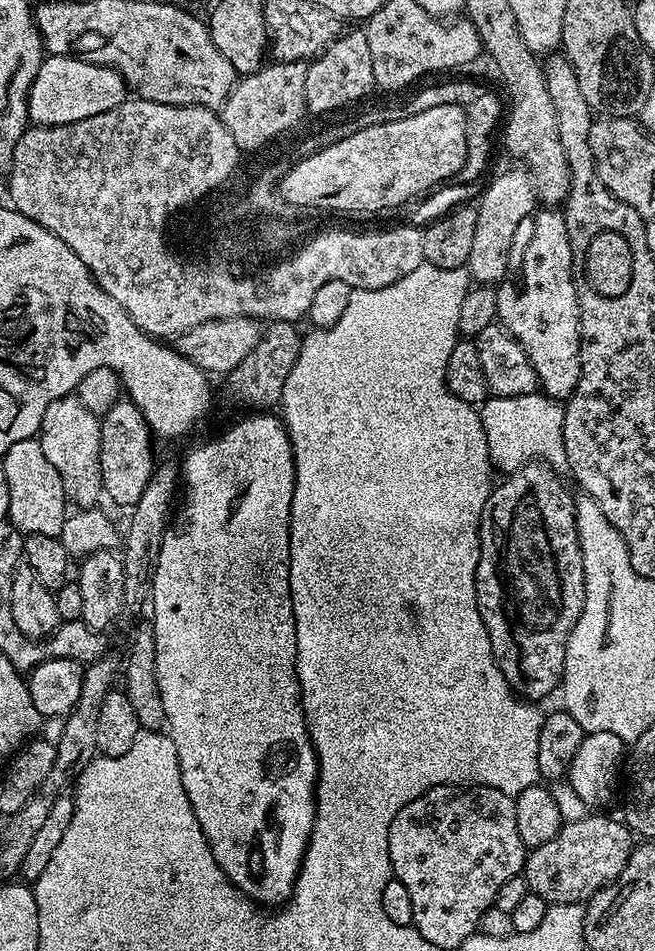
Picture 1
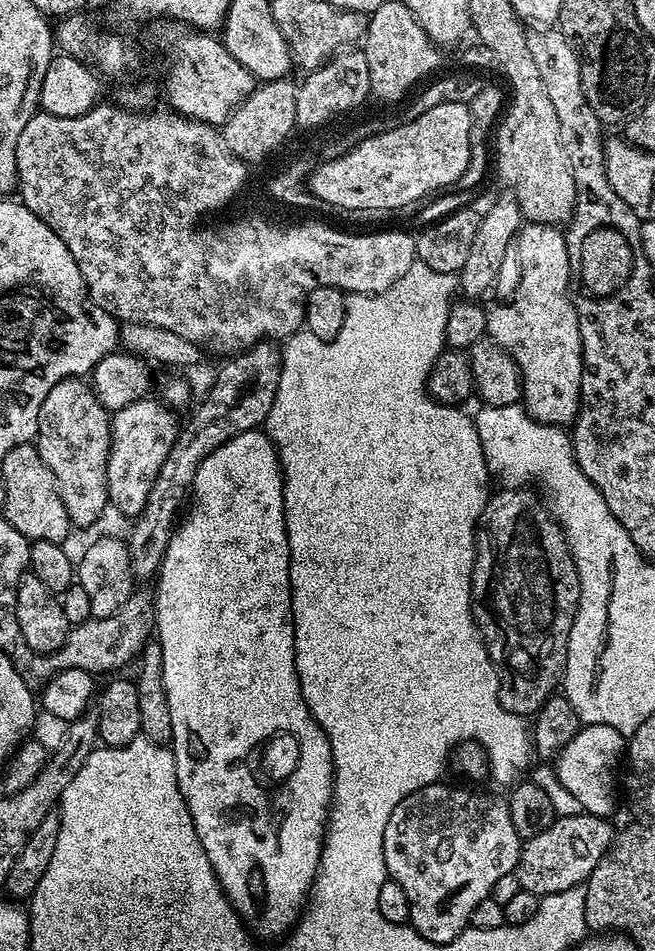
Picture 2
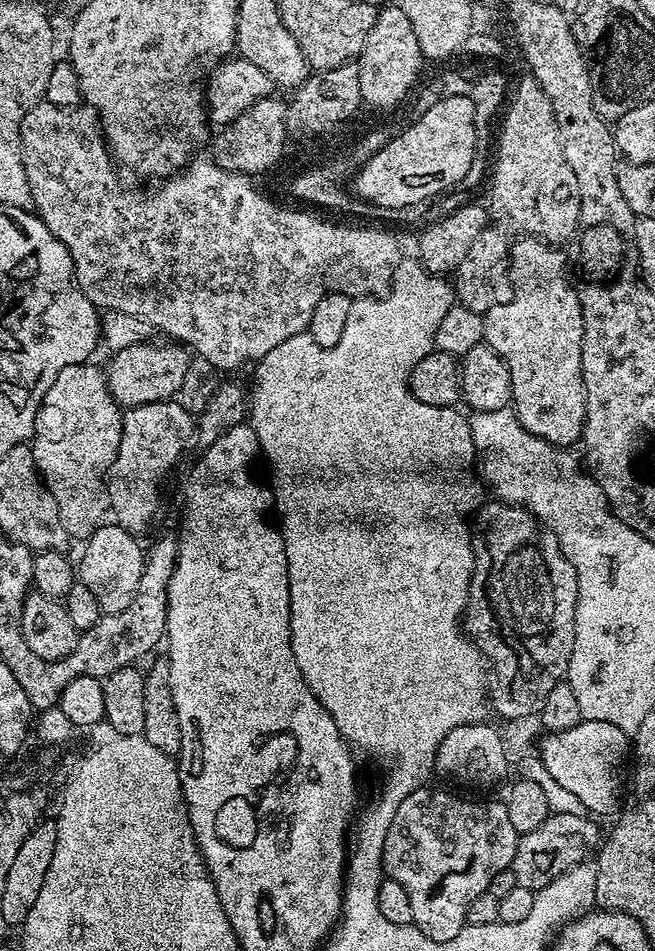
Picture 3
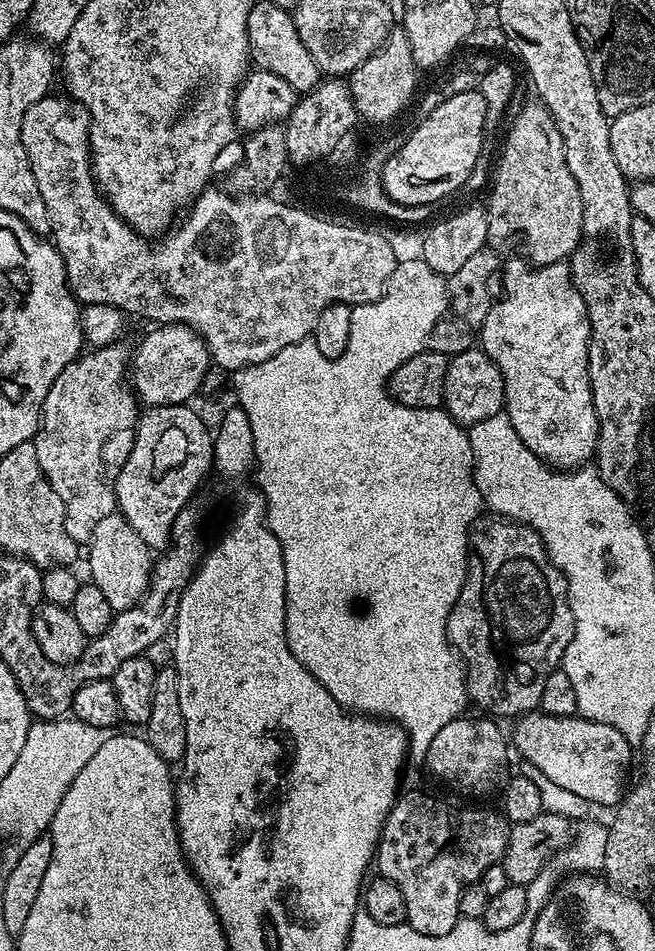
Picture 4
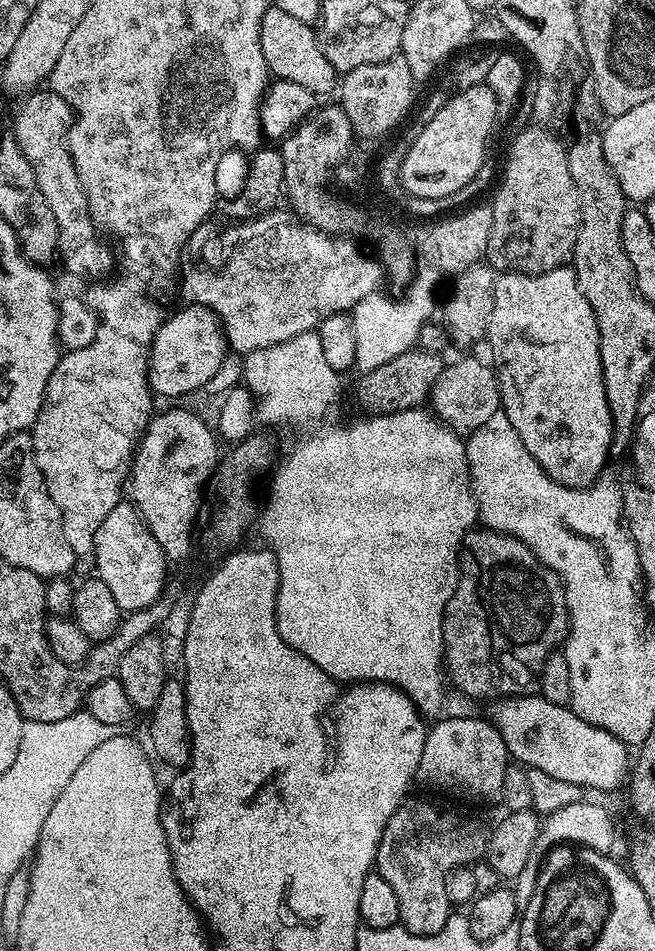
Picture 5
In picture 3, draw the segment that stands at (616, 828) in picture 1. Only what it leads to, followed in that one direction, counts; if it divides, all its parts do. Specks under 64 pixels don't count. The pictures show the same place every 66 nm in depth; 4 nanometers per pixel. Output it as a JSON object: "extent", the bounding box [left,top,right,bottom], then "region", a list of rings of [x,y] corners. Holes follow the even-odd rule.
{"extent":[511,814,602,890],"region":[[[550,814],[542,826],[523,833],[516,841],[511,870],[517,885],[521,888],[539,890],[545,888],[555,876],[570,870],[575,864],[583,864],[590,853],[601,843],[602,831],[588,821],[587,815]],[[593,847],[593,848],[592,848]],[[592,848],[592,849],[591,849]],[[588,851],[589,856],[588,856]]]}

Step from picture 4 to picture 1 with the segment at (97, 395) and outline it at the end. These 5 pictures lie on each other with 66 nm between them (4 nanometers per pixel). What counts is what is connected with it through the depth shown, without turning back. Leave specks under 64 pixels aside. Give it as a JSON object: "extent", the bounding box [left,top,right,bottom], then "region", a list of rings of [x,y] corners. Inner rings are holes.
{"extent":[38,395,104,509],"region":[[[66,395],[46,406],[46,414],[40,423],[38,439],[42,454],[46,454],[54,470],[58,470],[65,497],[81,509],[95,509],[104,491],[100,473],[100,421],[101,417],[86,410],[78,398]]]}

